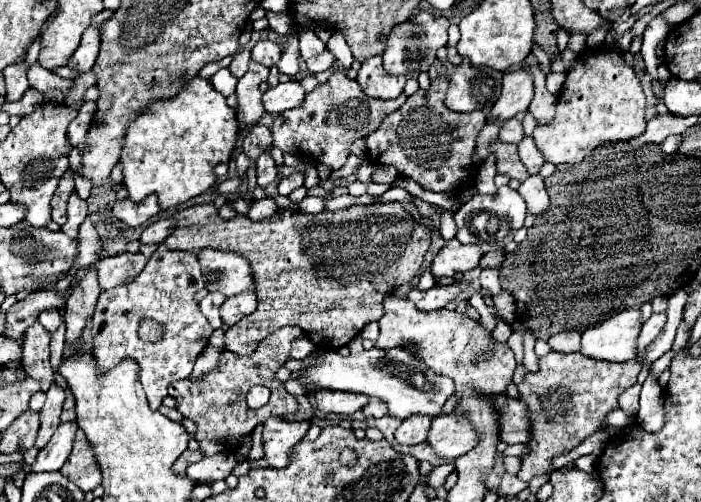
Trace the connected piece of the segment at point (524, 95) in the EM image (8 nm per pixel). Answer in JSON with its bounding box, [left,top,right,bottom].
[491,70,533,120]

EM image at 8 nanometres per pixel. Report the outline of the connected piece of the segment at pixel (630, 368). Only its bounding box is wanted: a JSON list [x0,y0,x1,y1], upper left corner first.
[517,352,641,482]

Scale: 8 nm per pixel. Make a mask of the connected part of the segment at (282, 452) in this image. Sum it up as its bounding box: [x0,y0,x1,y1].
[263,418,309,468]

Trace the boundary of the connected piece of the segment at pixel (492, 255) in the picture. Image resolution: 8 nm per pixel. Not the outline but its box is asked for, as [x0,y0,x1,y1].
[481,250,505,268]

